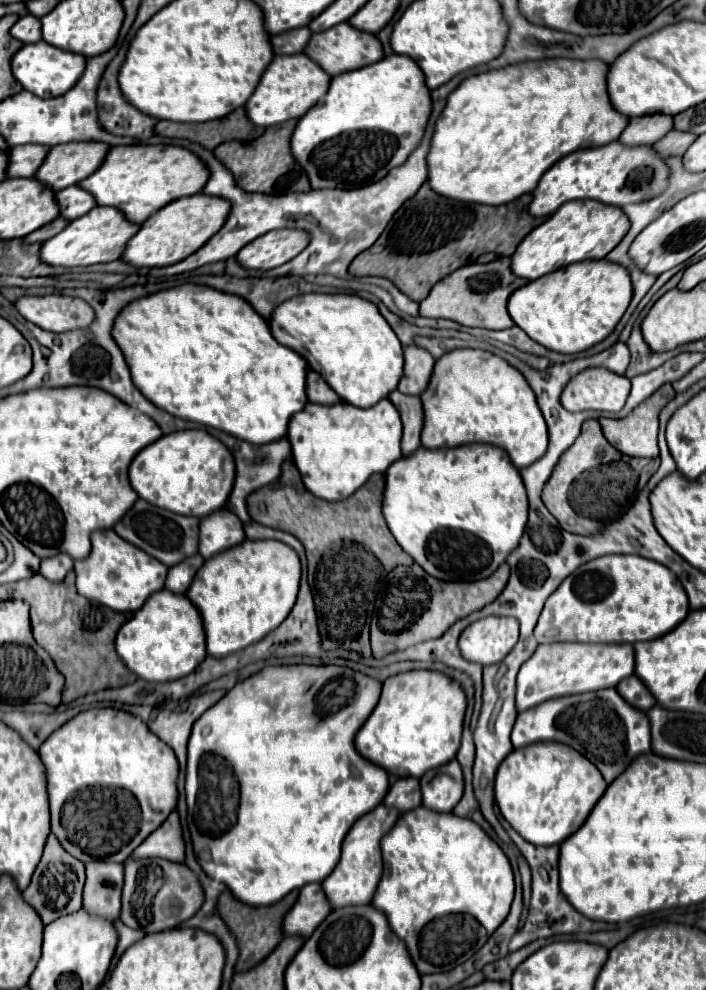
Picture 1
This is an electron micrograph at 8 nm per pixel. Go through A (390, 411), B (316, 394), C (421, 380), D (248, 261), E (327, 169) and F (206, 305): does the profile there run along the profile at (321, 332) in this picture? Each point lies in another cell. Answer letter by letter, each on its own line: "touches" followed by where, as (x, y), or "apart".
A: touches (362, 407)
B: touches (326, 382)
C: touches (402, 368)
D: apart
E: apart
F: touches (285, 345)

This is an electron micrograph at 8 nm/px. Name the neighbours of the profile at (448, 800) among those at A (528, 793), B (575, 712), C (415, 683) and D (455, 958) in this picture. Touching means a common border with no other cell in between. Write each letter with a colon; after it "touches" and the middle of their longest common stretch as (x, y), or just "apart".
A: apart
B: apart
C: touches (437, 767)
D: touches (434, 810)

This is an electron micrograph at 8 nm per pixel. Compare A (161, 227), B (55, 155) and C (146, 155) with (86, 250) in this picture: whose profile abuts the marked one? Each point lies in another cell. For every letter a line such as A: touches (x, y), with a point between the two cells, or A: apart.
A: touches (130, 239)
B: apart
C: touches (120, 210)

